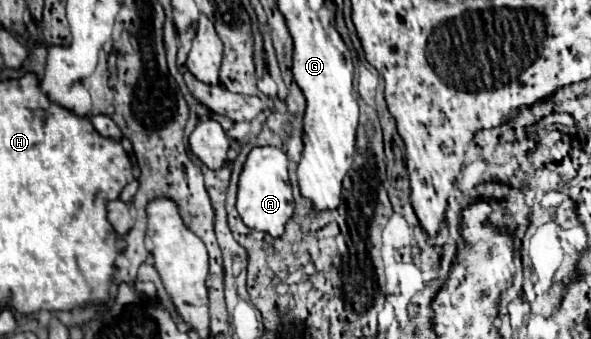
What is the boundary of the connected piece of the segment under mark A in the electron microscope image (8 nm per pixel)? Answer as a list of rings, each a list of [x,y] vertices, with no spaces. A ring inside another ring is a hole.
[[[254,147],[248,153],[248,159],[242,167],[238,181],[238,213],[242,221],[256,231],[270,233],[272,237],[280,237],[284,233],[286,221],[294,213],[292,187],[288,181],[288,159],[278,147]]]

